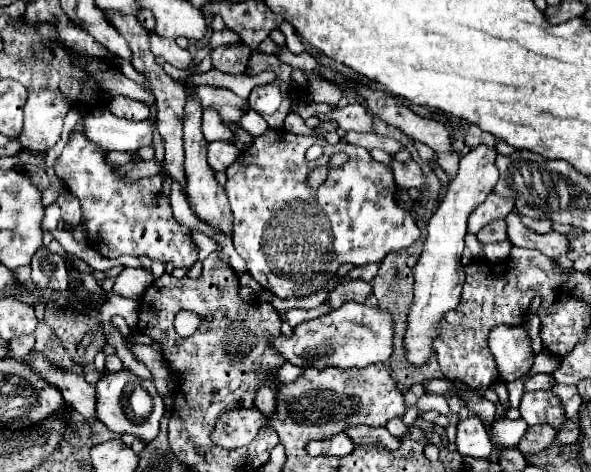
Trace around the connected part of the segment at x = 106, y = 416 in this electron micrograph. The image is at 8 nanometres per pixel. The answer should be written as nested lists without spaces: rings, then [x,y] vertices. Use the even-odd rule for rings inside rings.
[[[106,371],[106,373],[100,377],[100,381],[96,383],[96,413],[98,413],[98,419],[100,419],[110,431],[114,431],[114,433],[118,433],[118,435],[130,433],[130,435],[134,435],[134,437],[138,437],[138,439],[142,439],[142,441],[152,441],[152,439],[158,435],[158,425],[160,425],[160,419],[162,419],[162,415],[164,415],[164,401],[160,399],[156,387],[154,387],[150,381],[140,379],[140,377],[136,377],[134,373],[130,373],[130,371],[116,371],[116,373]],[[134,387],[142,387],[142,389],[152,397],[152,401],[154,401],[152,413],[150,413],[146,419],[136,417],[134,411],[130,409],[130,403],[128,403],[128,401],[130,401],[130,393],[132,393]]]

